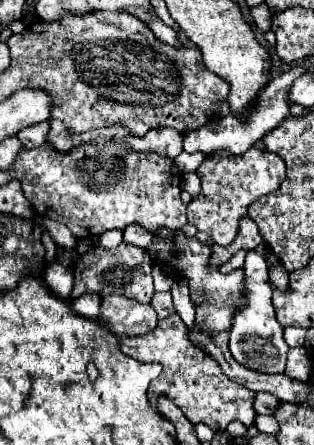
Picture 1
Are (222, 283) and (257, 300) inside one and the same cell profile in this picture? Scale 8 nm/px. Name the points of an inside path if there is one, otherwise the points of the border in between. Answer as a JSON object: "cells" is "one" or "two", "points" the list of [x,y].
{"cells":"two","points":[[229,333],[229,331],[232,329],[232,322],[235,319],[237,311],[240,311],[240,308],[243,308],[247,304],[246,275],[243,268]]}

